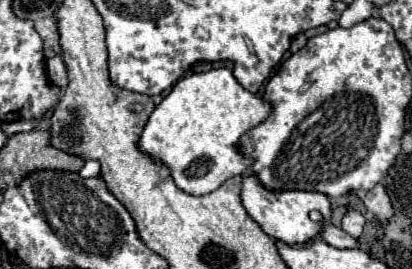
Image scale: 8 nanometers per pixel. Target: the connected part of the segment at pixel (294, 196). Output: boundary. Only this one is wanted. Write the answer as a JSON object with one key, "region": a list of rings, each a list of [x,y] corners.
{"region":[[[246,175],[242,179],[242,191],[240,191],[240,197],[242,197],[242,205],[246,209],[246,213],[262,227],[262,231],[274,239],[280,239],[288,245],[294,245],[294,243],[306,243],[310,239],[314,239],[322,225],[324,223],[314,223],[310,219],[310,211],[316,209],[322,213],[324,221],[328,221],[330,217],[330,201],[324,193],[316,193],[316,191],[270,191],[266,189],[256,175]]]}

